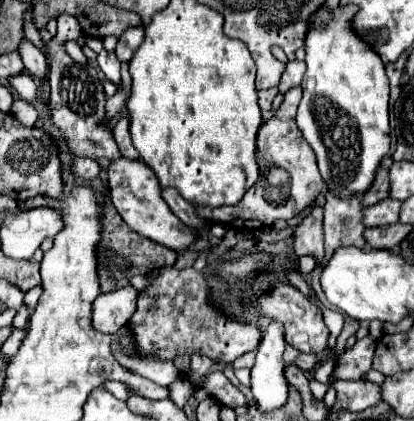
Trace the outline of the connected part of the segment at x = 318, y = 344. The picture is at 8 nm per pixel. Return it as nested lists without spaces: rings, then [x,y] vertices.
[[[276,285],[276,289],[268,295],[262,295],[260,301],[256,301],[256,305],[266,313],[270,315],[272,319],[280,321],[284,325],[284,337],[286,337],[286,343],[290,343],[292,347],[296,347],[298,351],[302,353],[322,353],[326,349],[326,343],[328,343],[328,337],[330,337],[330,331],[328,327],[324,325],[322,321],[322,313],[320,309],[308,299],[304,297],[296,287],[292,285]]]

